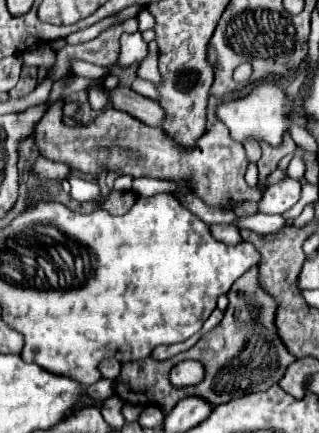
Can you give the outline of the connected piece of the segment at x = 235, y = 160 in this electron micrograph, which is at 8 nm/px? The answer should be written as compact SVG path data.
M54 102L36 126L36 142L44 158L70 164L72 170L92 176L102 172L116 172L128 174L132 178L148 176L156 180L168 180L180 188L186 186L208 206L216 206L220 210L234 210L238 202L260 200L262 196L258 186L250 188L246 184L244 172L248 160L244 148L232 140L228 128L222 122L216 122L208 132L204 132L190 152L178 152L162 128L146 126L138 118L116 108L100 112L94 122L82 126L66 126L62 120L58 120L58 114L62 114L62 110L58 108L58 102Z

